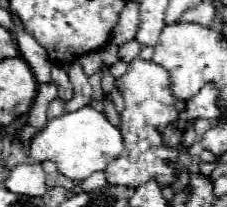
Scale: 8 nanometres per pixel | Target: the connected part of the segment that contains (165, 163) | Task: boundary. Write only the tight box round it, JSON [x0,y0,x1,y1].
[107,57,191,189]

